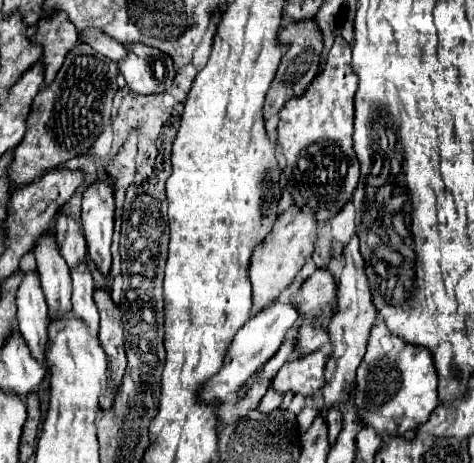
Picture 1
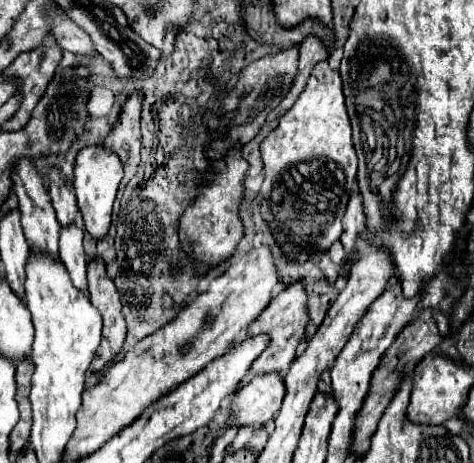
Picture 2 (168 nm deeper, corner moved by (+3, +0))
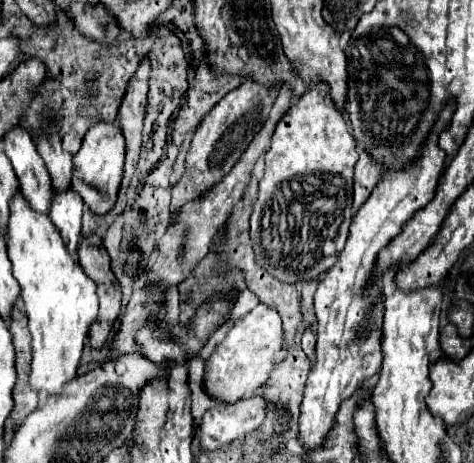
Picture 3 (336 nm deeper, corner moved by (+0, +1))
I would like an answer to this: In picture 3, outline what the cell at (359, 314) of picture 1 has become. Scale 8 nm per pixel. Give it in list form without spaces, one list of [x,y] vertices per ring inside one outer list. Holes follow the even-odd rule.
[[[362,151],[354,167],[354,209],[360,209],[360,205],[368,199],[368,195],[380,181],[380,175],[382,165],[370,161],[370,153]]]

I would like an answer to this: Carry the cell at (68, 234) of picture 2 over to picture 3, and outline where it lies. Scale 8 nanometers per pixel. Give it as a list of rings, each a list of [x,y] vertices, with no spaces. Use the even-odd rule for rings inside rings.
[[[68,187],[64,191],[52,191],[52,205],[50,205],[50,219],[58,227],[66,247],[70,253],[76,253],[78,243],[82,239],[80,227],[82,227],[82,199],[78,193]]]

